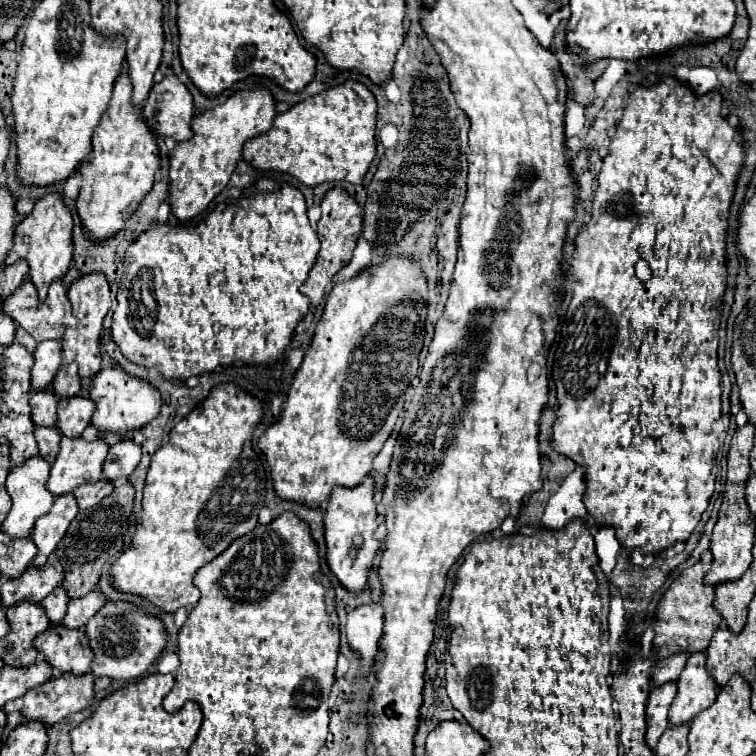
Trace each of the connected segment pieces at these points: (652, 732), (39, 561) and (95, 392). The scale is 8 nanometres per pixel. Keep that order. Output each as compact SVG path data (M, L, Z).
M665 682L661 686L651 688L647 702L647 744L651 748L657 746L657 740L669 726L669 706L677 694L677 682Z
M61 494L55 498L53 508L35 522L33 542L39 548L35 556L35 566L43 566L47 562L49 554L57 548L57 544L65 536L65 530L69 528L77 512L79 512L77 498L73 494Z
M107 366L107 368L99 370L99 374L93 378L89 398L95 400L95 404L97 404L91 424L97 426L97 430L101 430L101 432L105 432L105 430L107 432L127 432L127 430L141 428L145 424L149 424L153 418L157 418L157 414L161 410L159 390L155 386L151 386L147 380L131 376L117 366Z

